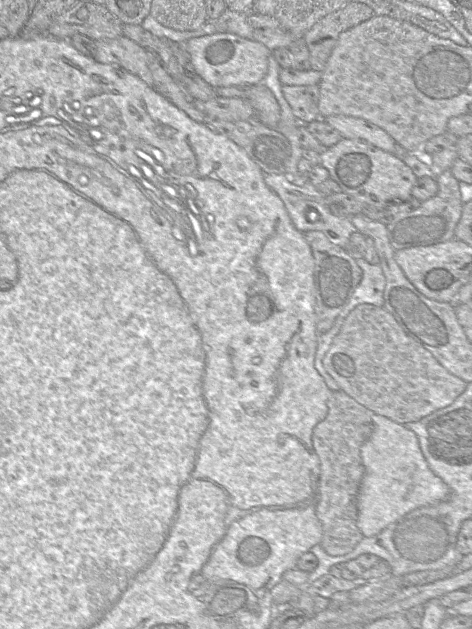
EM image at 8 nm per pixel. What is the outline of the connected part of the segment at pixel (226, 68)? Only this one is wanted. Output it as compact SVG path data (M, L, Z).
M232 33L191 38L183 45L195 72L213 88L261 84L268 71L268 58L272 55L264 44Z

